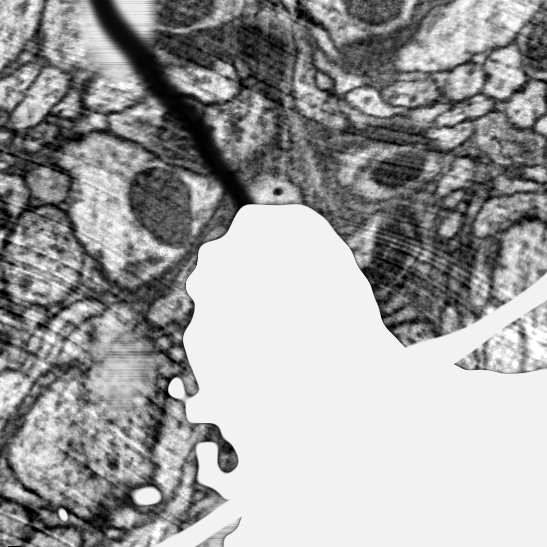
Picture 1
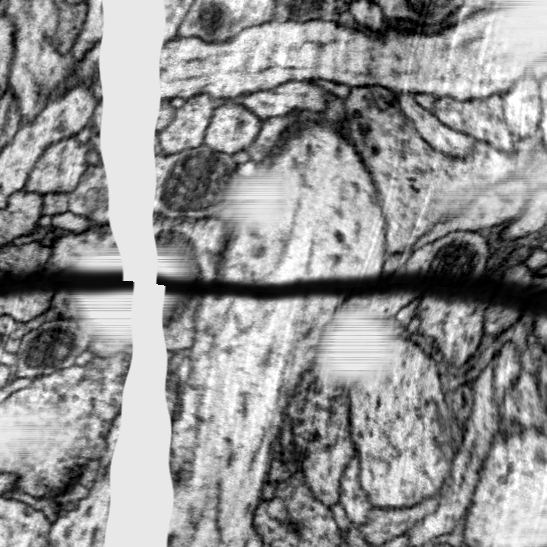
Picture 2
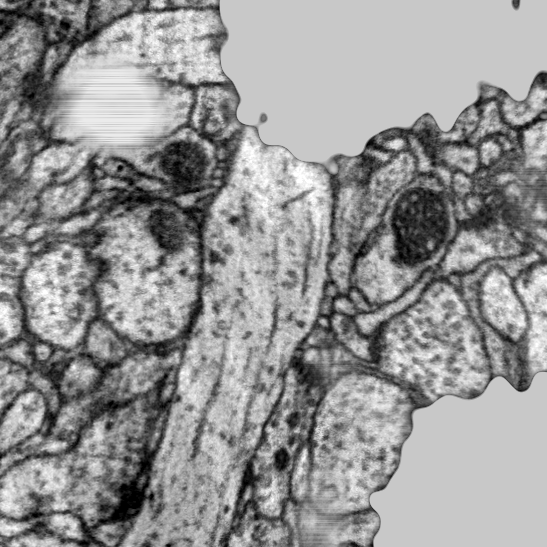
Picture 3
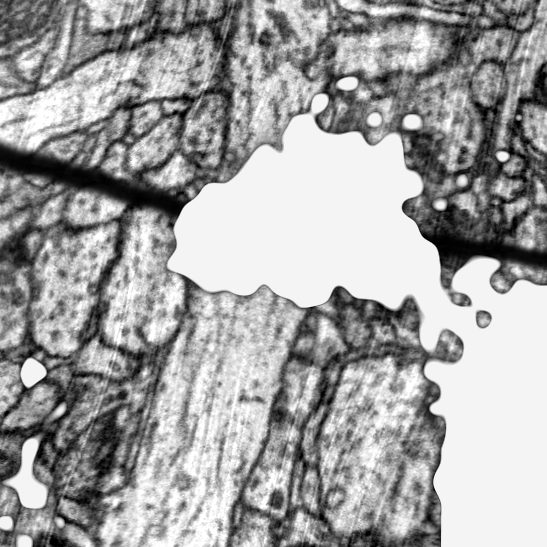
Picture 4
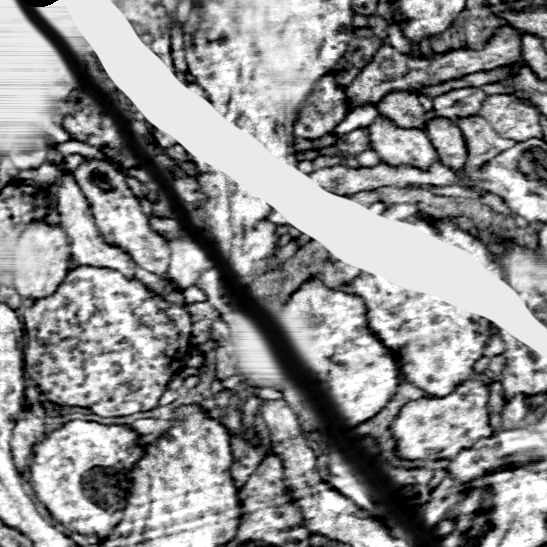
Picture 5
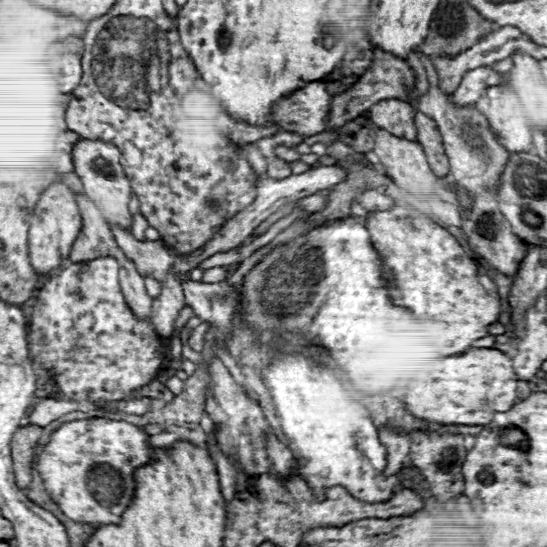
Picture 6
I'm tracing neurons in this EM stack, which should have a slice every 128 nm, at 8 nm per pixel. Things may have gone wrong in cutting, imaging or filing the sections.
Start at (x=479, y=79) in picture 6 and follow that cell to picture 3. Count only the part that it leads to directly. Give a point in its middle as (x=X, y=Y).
(x=187, y=161)

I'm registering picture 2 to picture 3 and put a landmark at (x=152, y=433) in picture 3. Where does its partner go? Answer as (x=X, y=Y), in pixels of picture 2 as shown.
(x=112, y=400)

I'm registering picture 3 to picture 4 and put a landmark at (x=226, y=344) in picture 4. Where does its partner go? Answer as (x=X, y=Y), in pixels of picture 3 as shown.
(x=235, y=365)

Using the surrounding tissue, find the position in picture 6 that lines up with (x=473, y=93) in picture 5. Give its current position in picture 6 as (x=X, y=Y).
(x=459, y=89)

